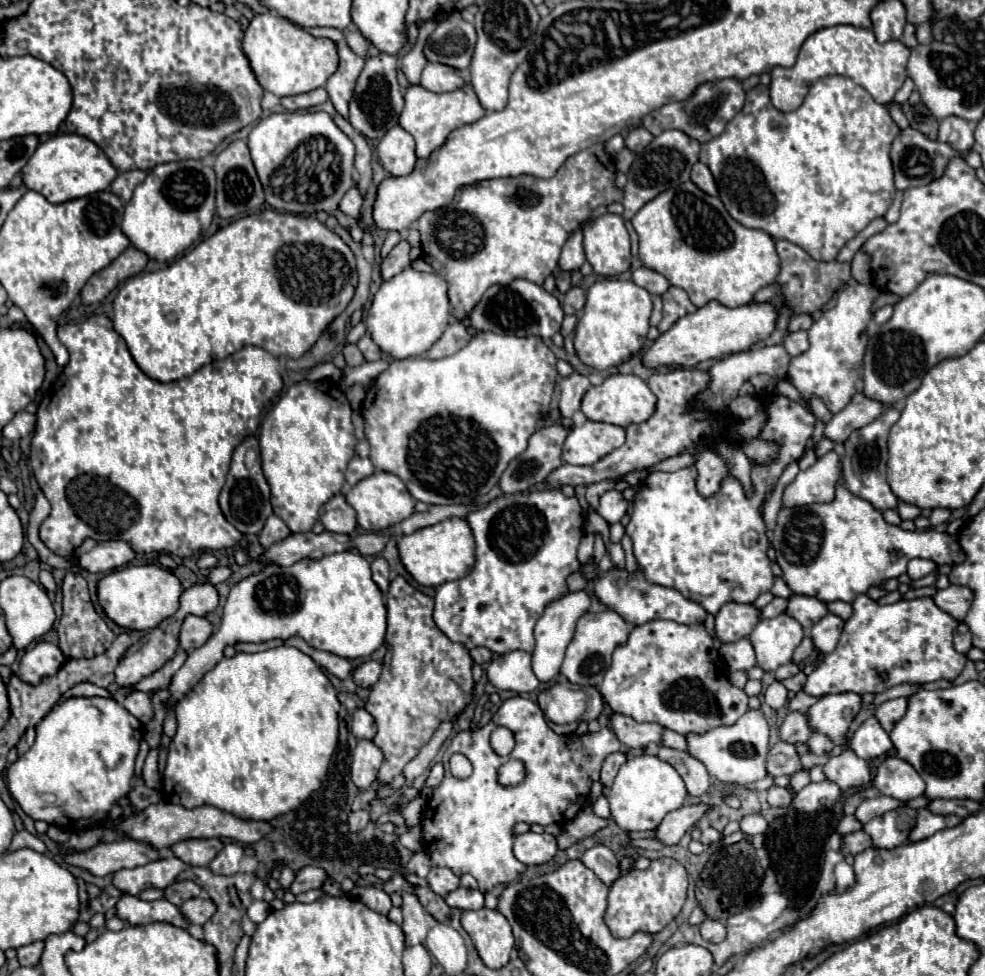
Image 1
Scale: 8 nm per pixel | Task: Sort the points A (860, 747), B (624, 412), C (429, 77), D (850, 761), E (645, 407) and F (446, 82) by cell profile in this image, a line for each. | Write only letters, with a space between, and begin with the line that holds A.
A
B E
C F
D

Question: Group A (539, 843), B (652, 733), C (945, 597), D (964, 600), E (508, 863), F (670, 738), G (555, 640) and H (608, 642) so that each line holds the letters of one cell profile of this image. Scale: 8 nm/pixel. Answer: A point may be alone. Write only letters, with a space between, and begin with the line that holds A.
A
B
C D
E
F
G
H

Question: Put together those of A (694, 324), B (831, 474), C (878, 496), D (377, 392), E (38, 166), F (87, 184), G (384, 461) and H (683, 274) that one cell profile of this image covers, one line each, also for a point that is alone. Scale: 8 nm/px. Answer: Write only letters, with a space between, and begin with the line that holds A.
A
B
C
D G
E F
H

